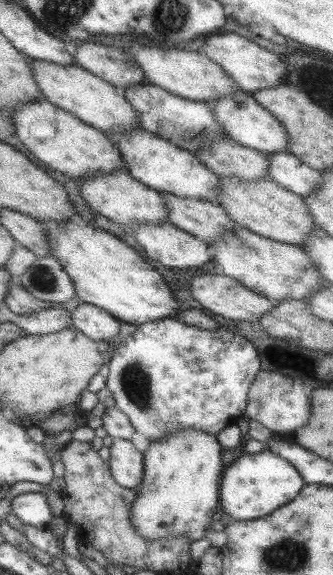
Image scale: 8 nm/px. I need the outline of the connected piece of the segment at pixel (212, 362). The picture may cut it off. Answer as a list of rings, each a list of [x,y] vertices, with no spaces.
[[[174,317],[160,318],[135,325],[135,327],[136,331],[133,334],[121,336],[119,343],[114,345],[111,359],[106,365],[109,368],[107,388],[114,397],[115,406],[128,416],[136,432],[142,434],[150,441],[164,439],[164,437],[168,437],[168,435],[172,435],[172,433],[182,429],[196,429],[204,431],[204,433],[217,435],[220,430],[244,416],[250,387],[261,369],[261,358],[258,354],[258,349],[250,340],[246,340],[244,336],[238,336],[234,332],[228,332],[228,330],[202,329],[197,326],[190,326],[186,322],[182,322],[182,320],[176,320]]]

